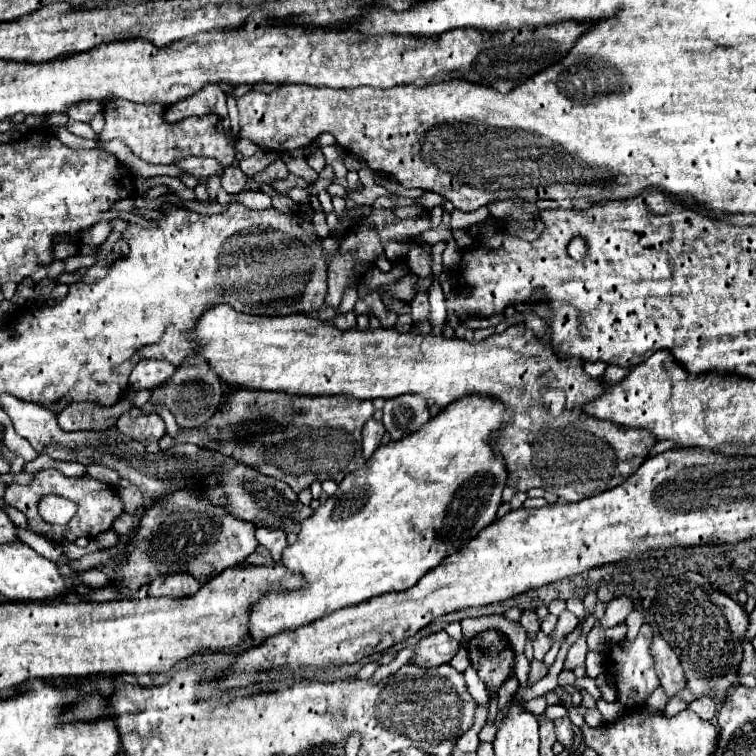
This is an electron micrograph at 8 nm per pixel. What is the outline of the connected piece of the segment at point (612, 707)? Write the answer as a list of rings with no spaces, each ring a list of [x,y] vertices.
[[[598,699],[598,701],[596,701],[596,707],[598,707],[598,711],[602,713],[604,721],[616,721],[616,719],[620,717],[620,713],[622,713],[622,705],[620,705],[618,701],[608,703],[608,701],[604,701],[604,699]]]

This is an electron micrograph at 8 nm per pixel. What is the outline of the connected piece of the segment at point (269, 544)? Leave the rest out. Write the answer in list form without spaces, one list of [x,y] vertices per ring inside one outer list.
[[[260,527],[260,529],[256,529],[256,539],[258,539],[258,543],[260,543],[262,547],[266,547],[266,549],[272,553],[274,561],[280,563],[282,551],[286,549],[286,533]]]

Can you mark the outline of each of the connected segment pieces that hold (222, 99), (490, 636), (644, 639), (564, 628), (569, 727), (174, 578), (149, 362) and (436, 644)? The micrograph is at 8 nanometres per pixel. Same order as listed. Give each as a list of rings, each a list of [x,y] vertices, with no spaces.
[[[210,83],[210,87],[202,87],[202,91],[198,91],[198,95],[190,95],[190,99],[182,99],[182,101],[174,103],[174,107],[170,107],[166,111],[166,121],[174,123],[174,121],[180,121],[190,115],[206,115],[206,113],[216,113],[220,117],[228,117],[226,99],[228,99],[228,95],[224,93],[224,89],[214,87],[214,83]]]
[[[496,629],[482,631],[468,641],[468,655],[480,681],[484,681],[488,695],[494,697],[514,669],[510,641]]]
[[[642,625],[636,641],[620,641],[610,649],[610,661],[616,671],[616,687],[622,705],[644,703],[652,691],[660,685],[654,669],[654,659],[650,655],[652,627]]]
[[[564,611],[562,615],[560,615],[560,621],[558,621],[558,625],[556,625],[556,631],[554,631],[554,635],[550,637],[554,643],[556,641],[560,641],[562,637],[566,637],[570,631],[574,631],[574,627],[578,625],[578,619],[570,613],[570,611]]]
[[[562,717],[562,719],[556,719],[556,737],[560,743],[566,745],[566,749],[572,747],[572,741],[574,741],[574,725],[568,717]]]
[[[172,573],[164,577],[156,577],[150,587],[148,595],[150,597],[170,597],[170,599],[184,599],[190,597],[202,587],[190,573]]]
[[[142,359],[130,373],[132,389],[154,389],[174,373],[174,365],[164,359]]]
[[[446,631],[432,633],[416,645],[416,653],[410,663],[418,663],[418,667],[438,667],[448,663],[458,651],[458,641],[454,641]]]

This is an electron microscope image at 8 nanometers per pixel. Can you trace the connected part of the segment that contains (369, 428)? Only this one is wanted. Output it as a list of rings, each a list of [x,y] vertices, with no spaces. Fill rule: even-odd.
[[[370,419],[366,425],[364,425],[364,431],[362,431],[362,455],[364,459],[370,459],[370,455],[374,453],[374,449],[380,445],[380,439],[384,435],[384,425],[380,421],[374,421]]]

